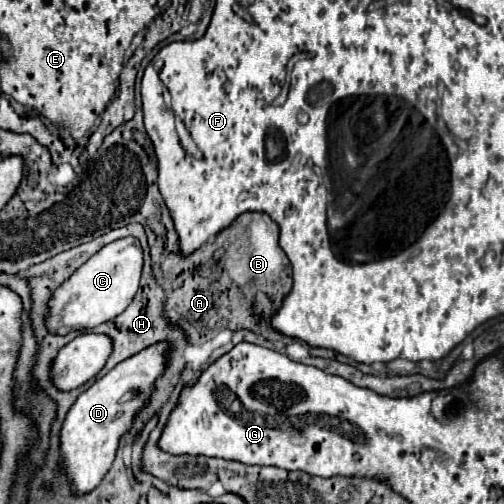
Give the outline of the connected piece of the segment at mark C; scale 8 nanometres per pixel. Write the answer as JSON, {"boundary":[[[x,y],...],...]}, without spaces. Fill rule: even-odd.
{"boundary":[[[135,237],[117,239],[97,251],[83,267],[63,281],[49,297],[45,327],[51,335],[67,335],[71,331],[89,331],[105,321],[115,319],[127,309],[139,289],[143,267],[143,251]]]}

